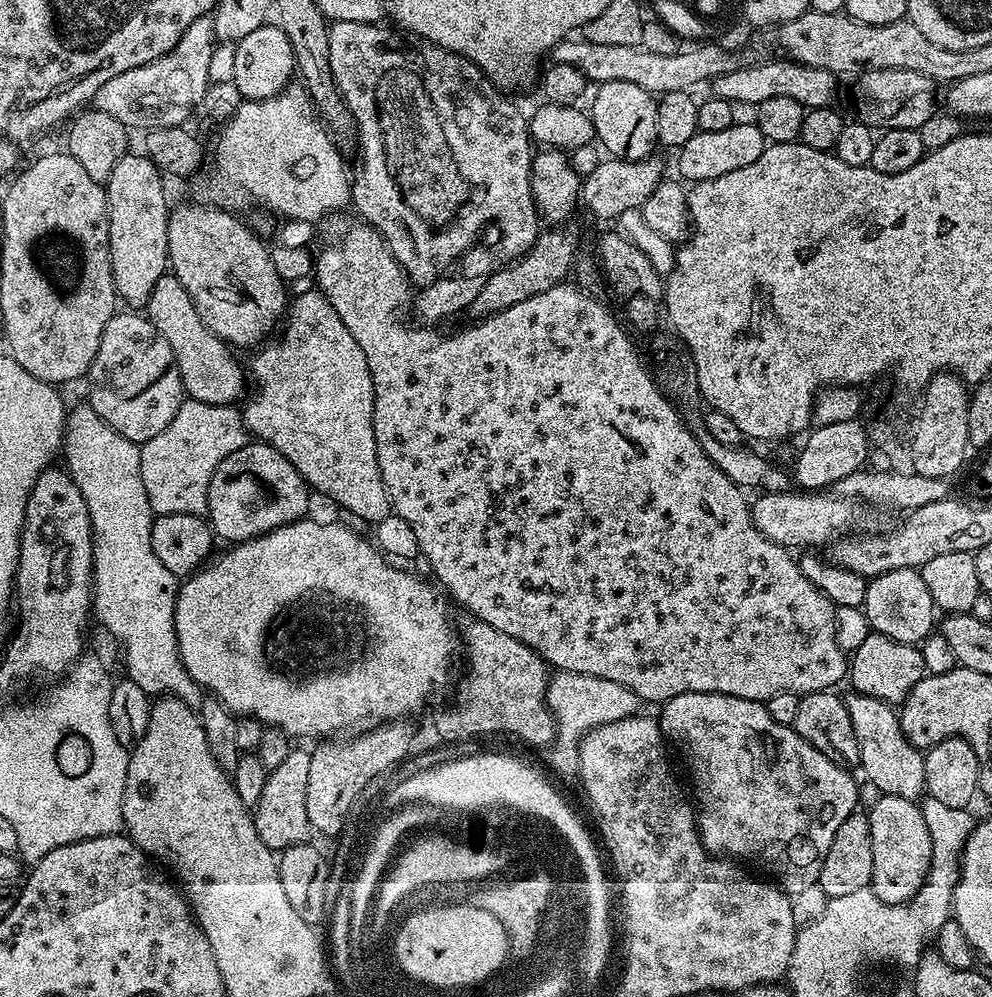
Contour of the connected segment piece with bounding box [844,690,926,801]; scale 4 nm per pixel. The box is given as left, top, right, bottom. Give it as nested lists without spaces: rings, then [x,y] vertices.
[[[852,690],[849,693],[847,693],[844,705],[846,710],[850,710],[850,723],[854,726],[854,738],[858,738],[859,767],[864,768],[865,774],[872,779],[872,784],[877,788],[875,790],[877,793],[919,801],[925,795],[926,766],[924,765],[924,752],[915,748],[906,738],[906,734],[900,725],[897,709],[893,705],[886,704],[878,698],[870,698],[861,692]]]

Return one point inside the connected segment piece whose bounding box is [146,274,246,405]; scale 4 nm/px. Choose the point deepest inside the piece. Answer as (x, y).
(208, 372)

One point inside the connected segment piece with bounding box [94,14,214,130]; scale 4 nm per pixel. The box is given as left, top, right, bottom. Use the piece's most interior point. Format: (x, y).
(163, 93)

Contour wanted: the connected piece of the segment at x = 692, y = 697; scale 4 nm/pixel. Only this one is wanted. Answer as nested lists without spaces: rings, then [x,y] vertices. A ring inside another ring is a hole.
[[[687,692],[686,694],[678,694],[674,698],[663,701],[662,707],[664,708],[658,713],[658,719],[660,721],[660,731],[664,733],[665,737],[669,741],[672,740],[676,744],[680,744],[680,748],[684,751],[684,756],[688,759],[688,768],[692,771],[692,788],[696,791],[695,803],[698,805],[698,811],[696,812],[696,823],[698,825],[698,831],[700,833],[700,840],[704,844],[704,849],[710,854],[727,854],[729,857],[735,858],[740,862],[748,862],[744,860],[756,860],[760,859],[770,871],[773,872],[775,883],[779,887],[783,888],[785,892],[789,894],[797,894],[796,892],[804,892],[807,888],[815,889],[817,887],[820,871],[822,870],[822,862],[826,862],[826,850],[830,850],[830,842],[834,842],[834,830],[838,830],[838,826],[842,826],[842,822],[846,822],[846,818],[851,812],[857,811],[858,804],[856,804],[856,780],[852,777],[853,773],[847,768],[839,768],[834,762],[830,762],[830,758],[826,758],[826,754],[818,754],[818,750],[814,750],[814,746],[810,746],[810,742],[806,742],[801,736],[796,733],[795,728],[782,726],[778,722],[774,722],[774,718],[770,718],[767,707],[759,700],[747,700],[746,698],[734,698],[733,696],[727,696],[726,694],[714,694],[713,692]]]

